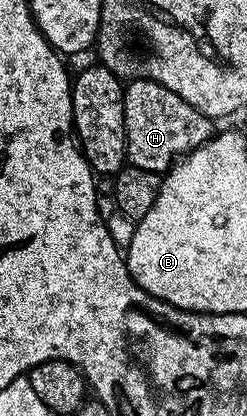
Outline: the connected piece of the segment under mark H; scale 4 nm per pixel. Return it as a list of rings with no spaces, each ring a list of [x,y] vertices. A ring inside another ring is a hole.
[[[142,78],[125,84],[123,98],[123,116],[125,118],[125,155],[128,163],[135,168],[151,170],[164,174],[174,163],[194,152],[214,135],[214,121],[205,116],[195,106],[183,102],[179,94],[167,90],[157,80]]]

